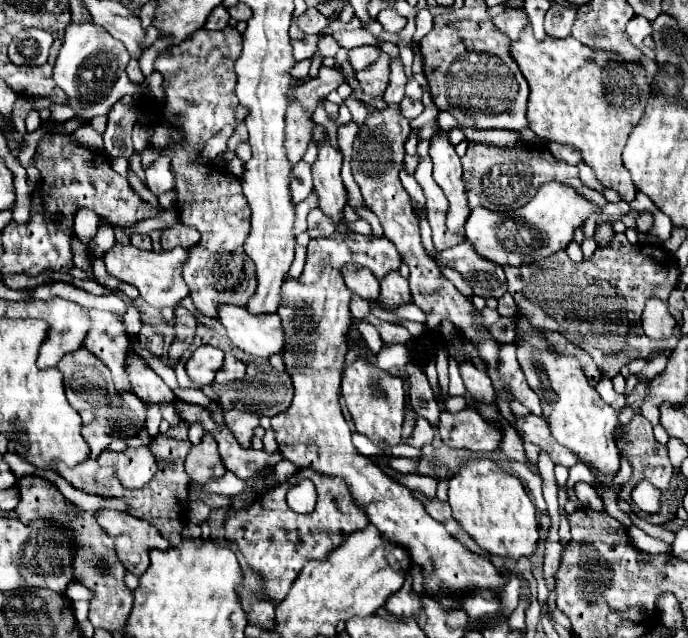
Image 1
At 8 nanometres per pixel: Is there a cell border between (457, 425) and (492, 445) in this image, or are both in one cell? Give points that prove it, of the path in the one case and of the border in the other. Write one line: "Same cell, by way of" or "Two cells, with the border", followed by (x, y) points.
Same cell, by way of (473, 444)

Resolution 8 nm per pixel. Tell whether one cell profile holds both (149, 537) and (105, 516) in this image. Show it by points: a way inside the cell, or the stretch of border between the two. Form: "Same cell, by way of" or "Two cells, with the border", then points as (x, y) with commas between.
Same cell, by way of (127, 528)

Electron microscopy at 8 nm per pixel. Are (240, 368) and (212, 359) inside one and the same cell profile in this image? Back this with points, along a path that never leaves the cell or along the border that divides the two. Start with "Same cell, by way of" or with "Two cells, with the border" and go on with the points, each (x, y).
Two cells, with the border (214, 384), (216, 373), (222, 368), (223, 365), (225, 351)

